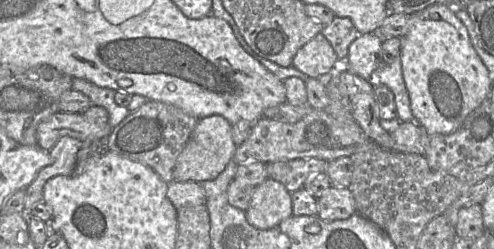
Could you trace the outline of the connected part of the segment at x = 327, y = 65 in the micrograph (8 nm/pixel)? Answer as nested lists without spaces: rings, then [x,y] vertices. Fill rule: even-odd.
[[[320,32],[297,51],[292,66],[309,78],[318,78],[340,63],[333,47]]]

